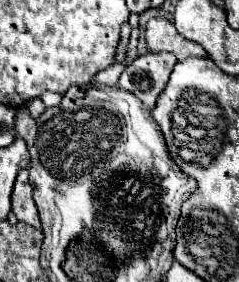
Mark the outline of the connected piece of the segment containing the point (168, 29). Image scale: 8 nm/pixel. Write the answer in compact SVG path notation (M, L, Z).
M152 18L146 24L146 42L150 52L172 52L178 60L186 58L208 58L206 50L196 42L186 40L178 34L176 26L164 18Z

